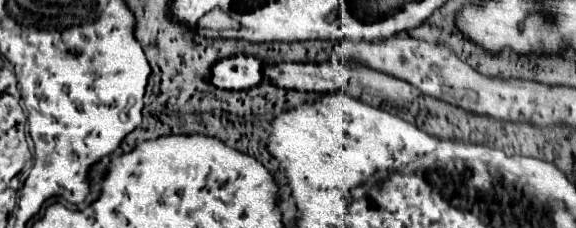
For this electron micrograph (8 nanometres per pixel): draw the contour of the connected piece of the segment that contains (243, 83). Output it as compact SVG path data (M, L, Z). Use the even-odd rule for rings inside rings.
M235 55L213 65L209 81L219 89L251 89L263 81L263 63L255 57Z

